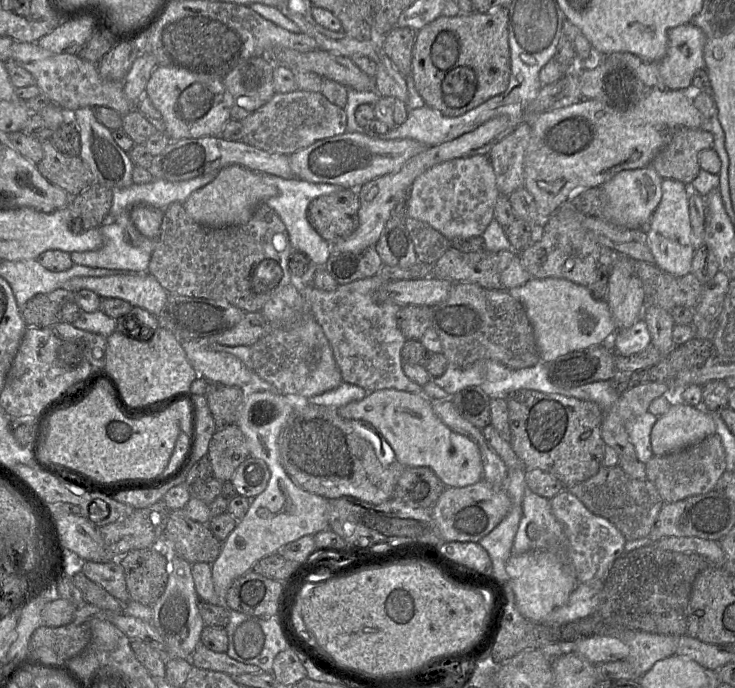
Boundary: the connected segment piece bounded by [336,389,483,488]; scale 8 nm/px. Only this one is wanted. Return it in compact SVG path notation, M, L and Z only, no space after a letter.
M396 389L368 392L360 401L350 402L336 409L337 414L348 420L362 421L377 430L393 449L396 459L405 467L428 467L446 487L466 487L483 479L483 464L477 444L470 438L453 431L435 414L431 400L423 394Z

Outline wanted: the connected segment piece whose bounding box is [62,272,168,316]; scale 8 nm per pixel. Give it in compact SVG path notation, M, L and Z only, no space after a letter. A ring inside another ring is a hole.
M121 272L103 277L74 277L64 283L63 289L77 292L91 290L103 298L120 298L132 306L147 310L154 316L162 311L168 296L158 280L148 272Z

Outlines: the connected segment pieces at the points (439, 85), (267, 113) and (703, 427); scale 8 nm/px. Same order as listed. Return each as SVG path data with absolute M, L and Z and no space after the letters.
M508 7L488 13L439 16L417 32L412 51L415 89L426 106L457 117L503 93L510 82Z
M296 90L278 93L262 107L241 121L245 136L243 142L255 148L290 155L314 142L347 132L347 114L330 102L322 92Z
M674 400L669 409L658 417L651 430L650 441L654 456L665 455L716 433L712 415L702 407Z

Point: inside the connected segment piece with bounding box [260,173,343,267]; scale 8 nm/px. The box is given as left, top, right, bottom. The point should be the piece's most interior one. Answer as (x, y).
(294, 195)

